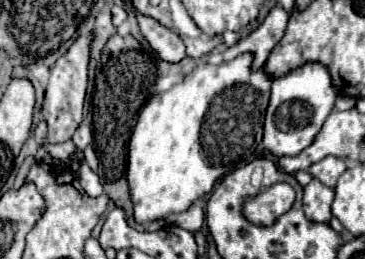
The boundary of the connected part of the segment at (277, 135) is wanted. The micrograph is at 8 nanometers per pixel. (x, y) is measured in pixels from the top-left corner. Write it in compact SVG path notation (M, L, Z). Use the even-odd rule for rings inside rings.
M311 62L301 68L291 70L287 76L279 76L271 86L271 100L265 116L265 136L263 146L275 156L295 156L305 146L309 146L319 132L321 124L333 110L335 88L331 84L331 76L323 64Z

